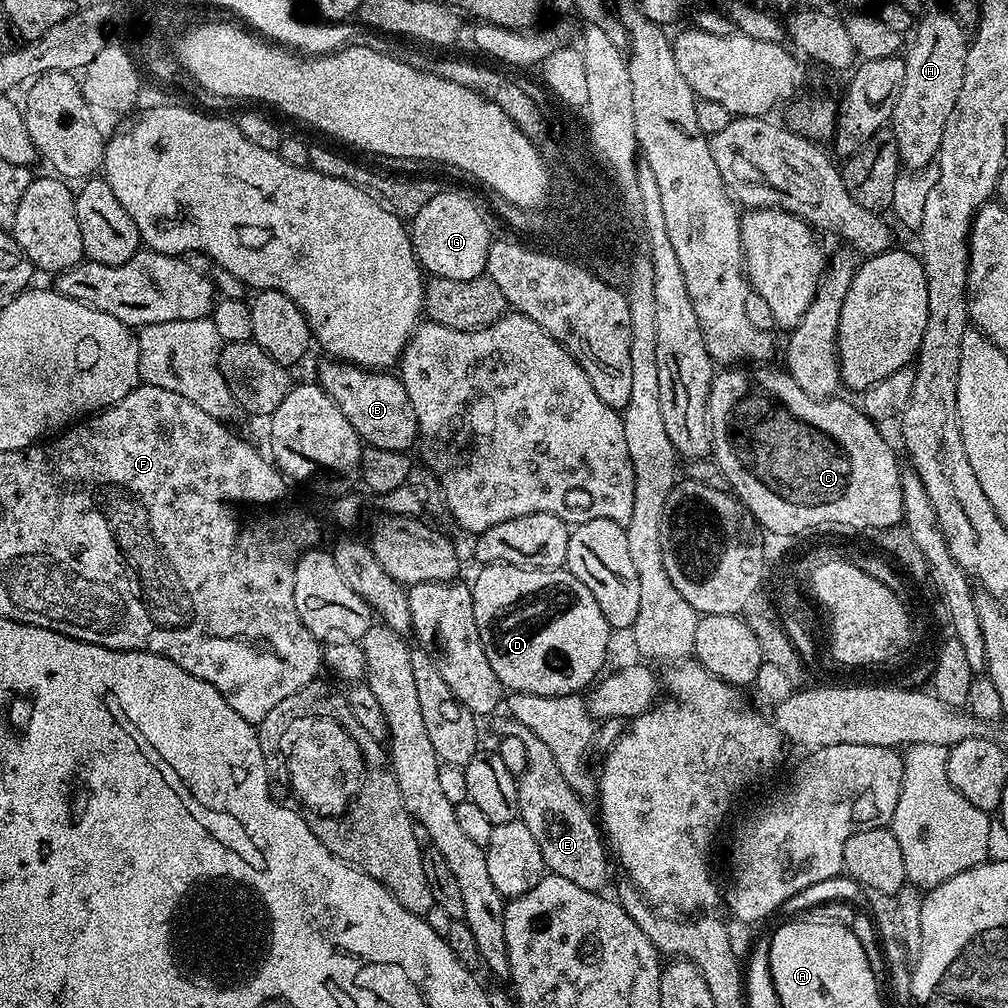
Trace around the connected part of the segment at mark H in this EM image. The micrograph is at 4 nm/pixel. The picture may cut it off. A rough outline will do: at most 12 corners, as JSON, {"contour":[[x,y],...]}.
{"contour":[[951,11],[919,17],[890,127],[900,163],[935,161],[970,36]]}

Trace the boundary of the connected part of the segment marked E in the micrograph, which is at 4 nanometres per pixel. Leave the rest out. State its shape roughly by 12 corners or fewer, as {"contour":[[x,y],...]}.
{"contour":[[511,714],[491,721],[522,738],[540,800],[521,799],[551,875],[603,893],[610,852],[589,805],[554,754]]}

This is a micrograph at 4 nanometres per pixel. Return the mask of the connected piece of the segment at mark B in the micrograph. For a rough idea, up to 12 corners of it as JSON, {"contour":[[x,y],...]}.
{"contour":[[329,359],[317,370],[365,445],[420,435],[399,375]]}

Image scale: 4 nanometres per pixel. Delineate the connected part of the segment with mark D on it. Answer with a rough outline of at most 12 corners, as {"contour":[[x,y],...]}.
{"contour":[[564,568],[470,584],[509,693],[574,696],[614,630]]}

